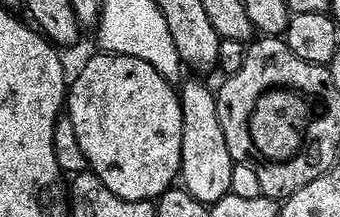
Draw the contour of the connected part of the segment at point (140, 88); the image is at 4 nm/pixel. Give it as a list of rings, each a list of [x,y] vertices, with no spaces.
[[[96,51],[96,54],[81,67],[80,74],[73,81],[71,78],[70,84],[67,86],[66,116],[70,119],[70,123],[74,123],[74,135],[78,135],[78,147],[82,147],[82,151],[86,155],[88,169],[96,173],[98,179],[102,179],[102,183],[106,187],[110,187],[110,191],[114,191],[114,195],[131,201],[152,201],[153,199],[159,199],[165,191],[173,188],[180,172],[180,156],[182,155],[182,107],[180,106],[180,95],[174,88],[173,82],[167,81],[158,71],[154,71],[154,67],[150,67],[150,63],[146,63],[146,59],[134,59],[130,55]]]

